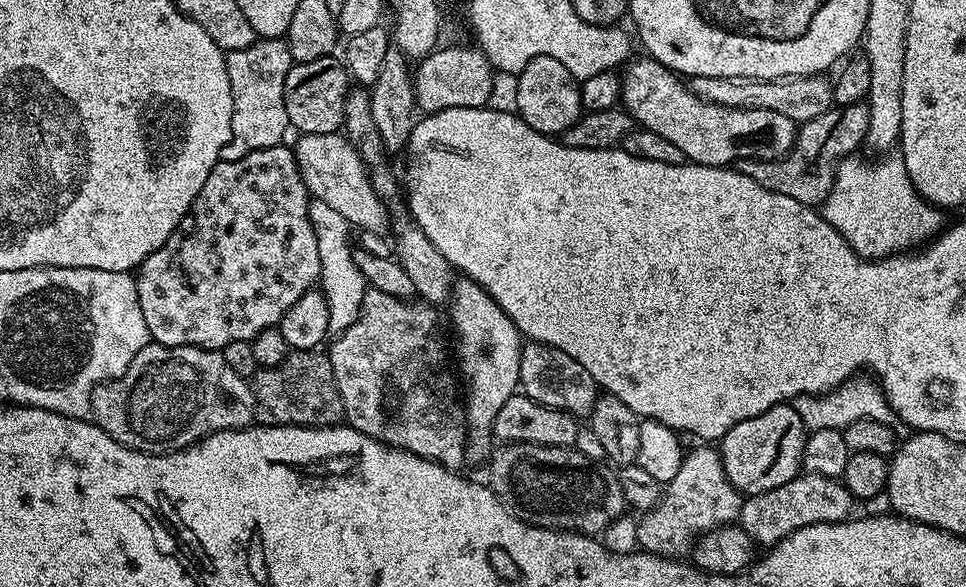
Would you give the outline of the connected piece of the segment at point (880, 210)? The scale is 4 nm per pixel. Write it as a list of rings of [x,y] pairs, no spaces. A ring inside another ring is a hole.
[[[853,154],[840,161],[834,186],[823,202],[822,214],[859,256],[880,260],[883,256],[919,249],[945,227],[945,213],[916,193],[899,155],[885,155],[877,159],[880,161],[876,165],[867,164],[858,157]]]

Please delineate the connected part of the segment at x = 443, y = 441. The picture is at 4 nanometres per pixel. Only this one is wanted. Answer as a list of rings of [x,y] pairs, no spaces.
[[[368,288],[358,318],[331,341],[332,349],[327,349],[326,355],[342,398],[344,420],[351,427],[392,448],[401,448],[403,452],[412,452],[415,456],[435,460],[445,468],[456,470],[466,460],[466,408],[458,391],[457,377],[454,372],[452,377],[448,369],[450,352],[444,349],[435,318],[416,316],[414,305],[390,294],[382,294],[382,290],[377,288]]]

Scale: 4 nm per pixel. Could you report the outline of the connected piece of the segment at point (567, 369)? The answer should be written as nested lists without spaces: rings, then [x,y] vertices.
[[[528,342],[520,350],[520,387],[519,391],[534,402],[551,408],[563,408],[577,418],[588,418],[598,395],[598,386],[590,378],[590,370],[582,362],[574,362],[570,354],[562,354],[549,344]]]

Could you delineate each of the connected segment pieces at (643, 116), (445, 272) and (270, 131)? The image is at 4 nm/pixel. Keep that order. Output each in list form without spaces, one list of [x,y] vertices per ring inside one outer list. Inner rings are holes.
[[[647,54],[641,57],[641,60],[629,59],[623,69],[620,78],[622,107],[639,127],[654,130],[654,134],[659,134],[662,138],[667,138],[673,146],[678,146],[685,161],[719,168],[735,165],[737,160],[746,158],[781,160],[796,144],[798,124],[797,121],[786,118],[786,114],[777,114],[774,110],[731,108],[706,102],[701,96],[694,94],[691,87],[677,73],[671,72],[665,64],[660,64]]]
[[[356,86],[349,91],[344,107],[343,131],[348,141],[356,148],[362,162],[368,168],[368,177],[377,194],[384,199],[385,204],[391,209],[390,236],[394,241],[394,259],[406,270],[410,282],[414,282],[414,290],[419,299],[424,299],[428,304],[447,305],[452,298],[452,285],[454,283],[454,269],[446,262],[442,254],[438,254],[438,246],[422,234],[415,220],[405,211],[406,204],[402,199],[402,184],[392,173],[388,165],[389,153],[384,150],[382,138],[378,138],[378,126],[374,126],[374,114],[370,114],[370,95],[363,87]],[[397,180],[397,181],[396,181]],[[393,236],[393,237],[392,237]],[[396,239],[396,244],[395,240]]]
[[[258,38],[242,50],[227,53],[230,74],[230,94],[234,98],[232,111],[232,137],[222,146],[221,160],[237,160],[254,150],[269,148],[281,143],[284,131],[289,131],[284,83],[294,63],[287,39],[265,40]]]

